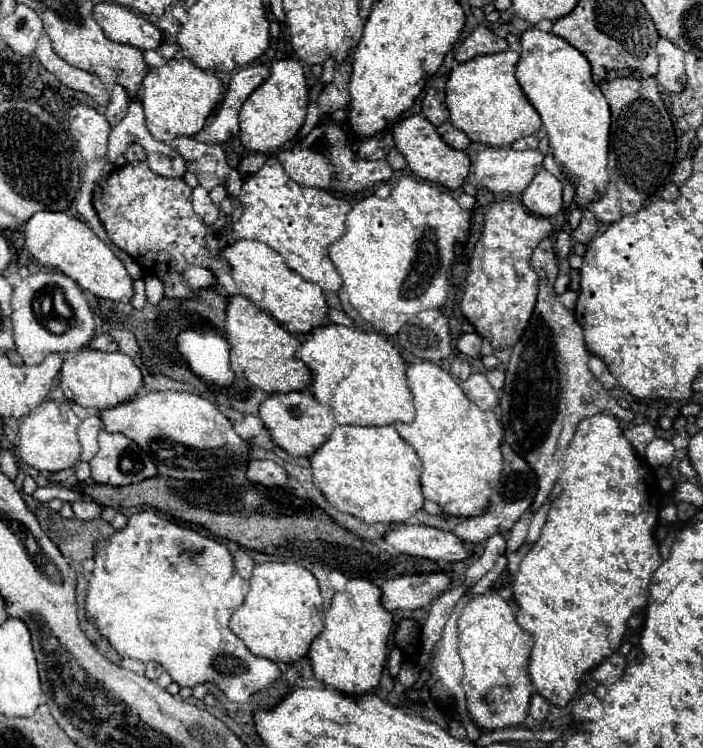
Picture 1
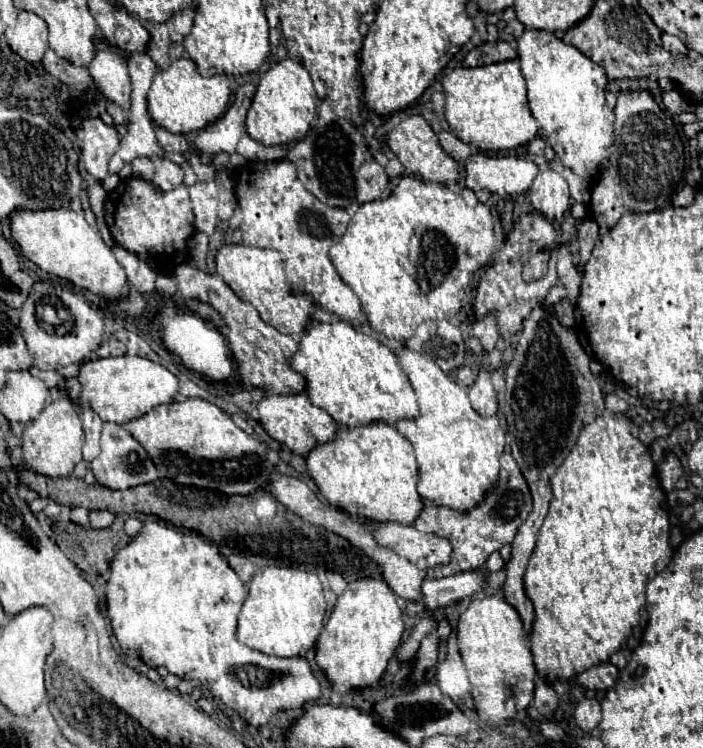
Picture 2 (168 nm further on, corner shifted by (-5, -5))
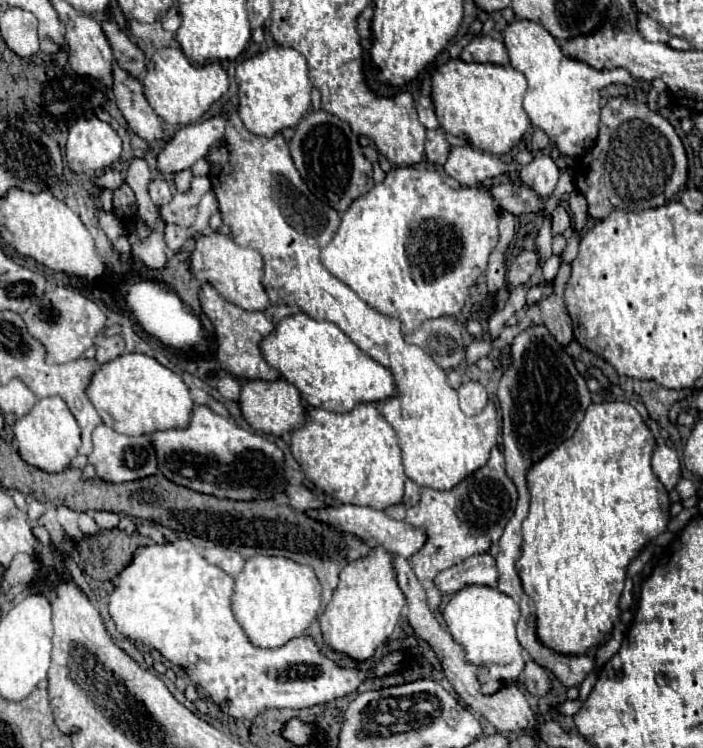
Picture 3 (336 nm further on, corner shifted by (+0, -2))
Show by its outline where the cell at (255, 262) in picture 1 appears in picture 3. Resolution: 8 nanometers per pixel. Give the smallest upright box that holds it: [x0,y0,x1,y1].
[188,232,270,310]

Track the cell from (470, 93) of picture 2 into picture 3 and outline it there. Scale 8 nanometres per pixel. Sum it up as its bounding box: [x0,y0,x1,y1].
[432,58,530,156]

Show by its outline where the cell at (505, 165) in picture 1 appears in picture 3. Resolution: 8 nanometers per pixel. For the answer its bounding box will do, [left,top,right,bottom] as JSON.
[444,146,514,186]

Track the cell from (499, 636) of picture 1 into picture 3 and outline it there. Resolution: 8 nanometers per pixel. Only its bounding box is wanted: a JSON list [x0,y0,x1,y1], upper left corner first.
[442,584,526,692]

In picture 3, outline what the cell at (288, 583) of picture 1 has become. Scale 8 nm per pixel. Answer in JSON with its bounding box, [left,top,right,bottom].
[232,556,322,648]

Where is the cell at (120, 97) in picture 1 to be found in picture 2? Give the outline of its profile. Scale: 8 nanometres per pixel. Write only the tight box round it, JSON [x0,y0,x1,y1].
[89,51,129,109]

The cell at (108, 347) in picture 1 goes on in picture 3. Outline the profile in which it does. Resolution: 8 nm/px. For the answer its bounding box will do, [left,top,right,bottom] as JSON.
[96,336,126,364]

